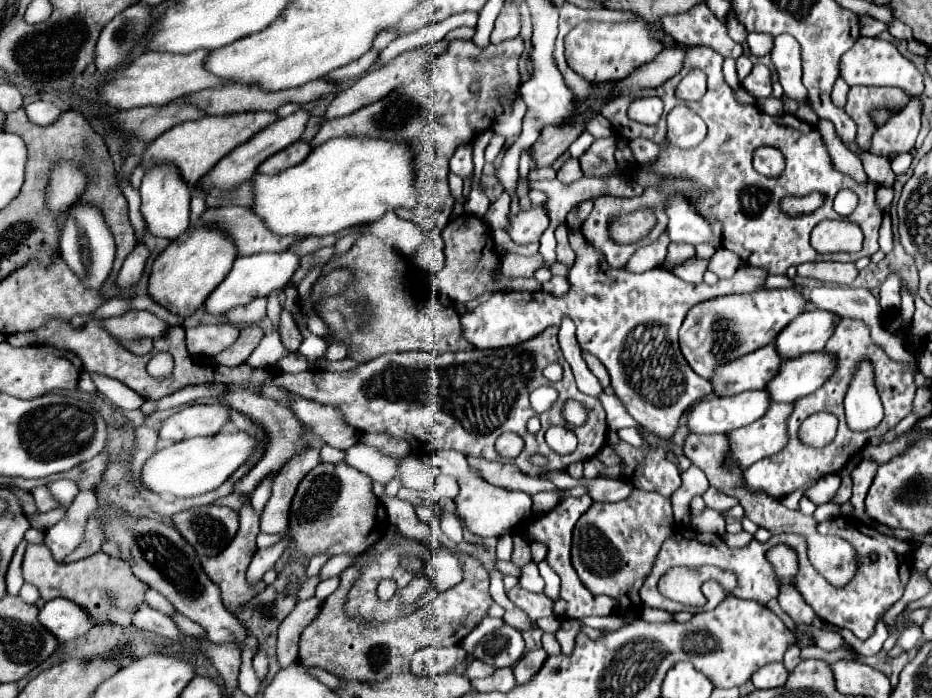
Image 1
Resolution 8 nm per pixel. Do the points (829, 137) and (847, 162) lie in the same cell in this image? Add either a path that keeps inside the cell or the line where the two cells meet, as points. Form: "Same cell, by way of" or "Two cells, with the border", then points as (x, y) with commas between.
Same cell, by way of (836, 151)

